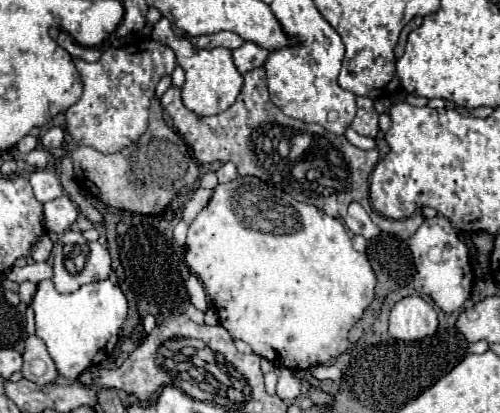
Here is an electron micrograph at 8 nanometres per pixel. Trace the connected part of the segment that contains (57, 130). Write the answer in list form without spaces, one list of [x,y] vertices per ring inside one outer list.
[[[51,127],[51,129],[41,137],[41,145],[43,145],[45,149],[59,149],[61,143],[63,143],[63,137],[65,137],[65,133],[63,133],[61,127]]]

